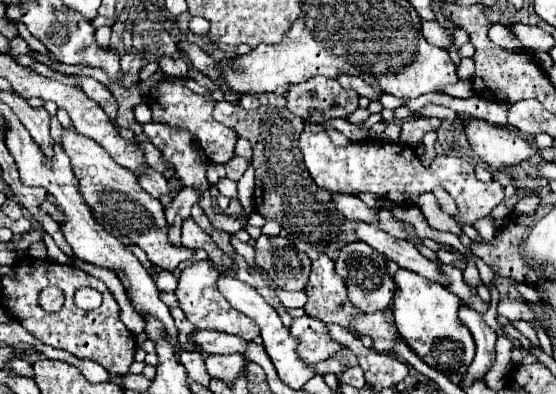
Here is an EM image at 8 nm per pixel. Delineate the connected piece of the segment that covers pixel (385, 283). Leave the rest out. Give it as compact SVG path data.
M358 241L358 243L344 245L340 251L340 257L336 261L336 273L340 277L344 277L346 287L348 287L348 299L362 313L376 313L376 311L384 311L390 307L396 285L386 271L386 257L380 255L378 251L374 251L368 243Z

